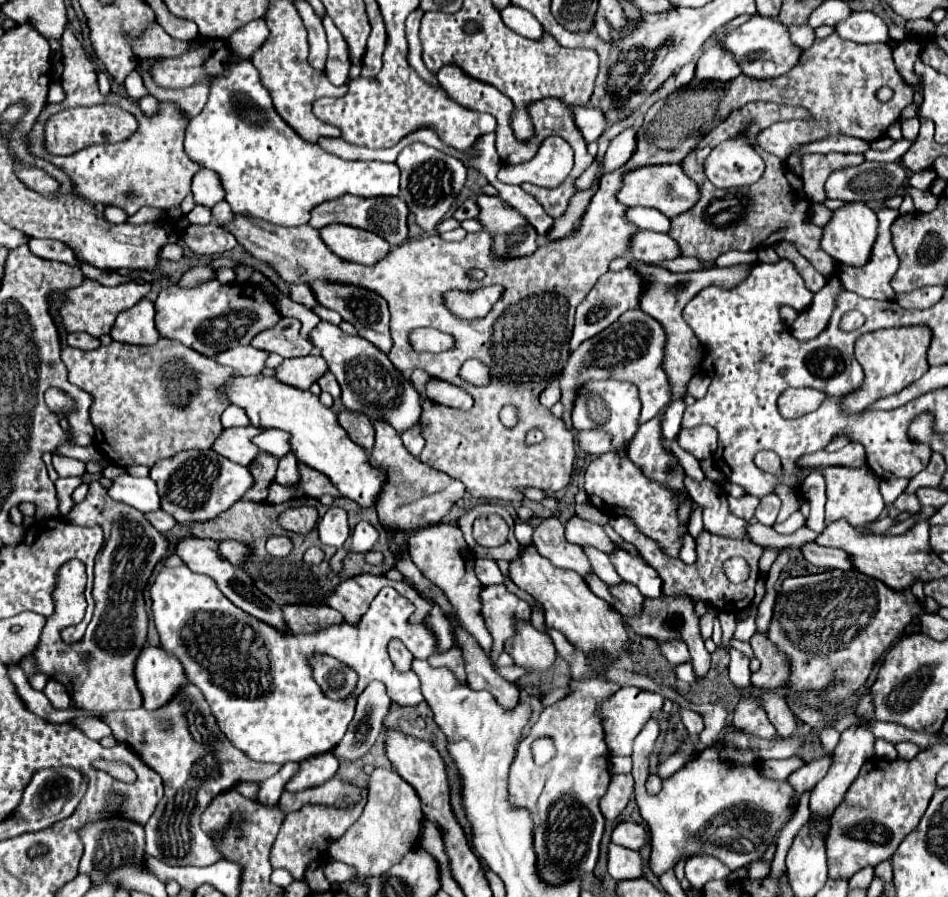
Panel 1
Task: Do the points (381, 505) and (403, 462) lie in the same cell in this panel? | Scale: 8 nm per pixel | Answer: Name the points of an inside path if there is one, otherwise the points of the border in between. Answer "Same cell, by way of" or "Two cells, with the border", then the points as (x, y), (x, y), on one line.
Same cell, by way of (397, 500)

